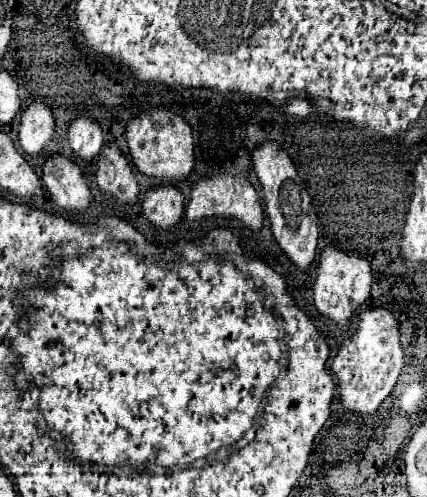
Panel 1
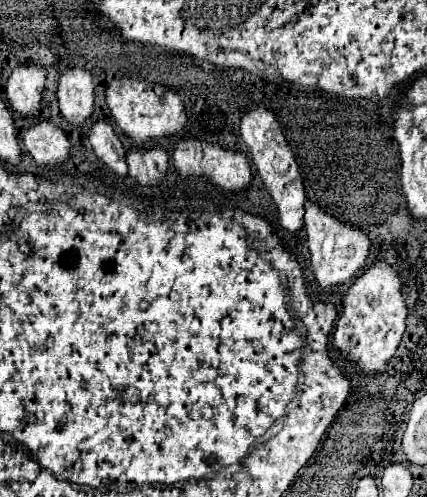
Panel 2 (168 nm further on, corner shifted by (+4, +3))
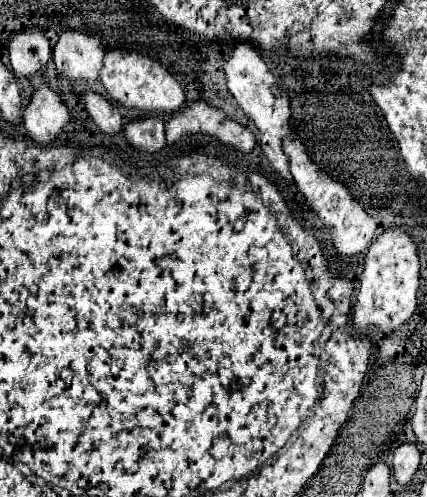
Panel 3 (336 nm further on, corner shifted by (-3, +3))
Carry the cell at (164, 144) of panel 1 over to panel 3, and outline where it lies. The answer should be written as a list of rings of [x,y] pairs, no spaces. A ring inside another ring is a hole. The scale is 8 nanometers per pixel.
[[[121,51],[105,53],[101,83],[117,105],[141,111],[141,115],[145,117],[165,117],[171,115],[173,111],[181,111],[185,105],[185,93],[181,85],[159,65],[159,61],[147,55],[121,53]]]

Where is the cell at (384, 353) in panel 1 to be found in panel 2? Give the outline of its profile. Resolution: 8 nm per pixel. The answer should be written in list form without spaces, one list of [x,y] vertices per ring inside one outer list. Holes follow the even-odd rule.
[[[376,259],[364,269],[360,277],[354,279],[352,287],[348,289],[342,315],[336,321],[332,343],[366,373],[384,371],[386,363],[394,357],[394,351],[400,345],[406,315],[408,311],[402,297],[402,281],[398,273],[386,261]]]

